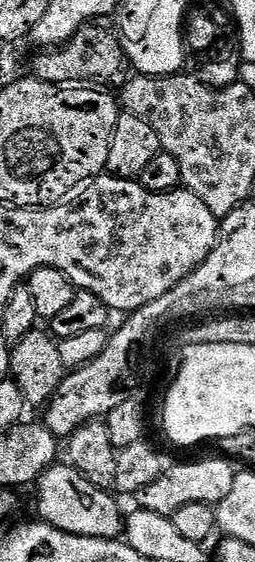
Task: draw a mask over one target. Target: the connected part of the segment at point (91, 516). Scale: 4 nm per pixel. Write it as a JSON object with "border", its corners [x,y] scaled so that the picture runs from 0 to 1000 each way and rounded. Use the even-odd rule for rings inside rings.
{"border":[[[271,826],[192,829],[149,852],[141,870],[149,870],[145,920],[192,936],[349,957],[459,959],[482,948],[486,907],[478,915],[475,904],[463,902],[467,888],[427,870],[349,858],[290,829]]]}

